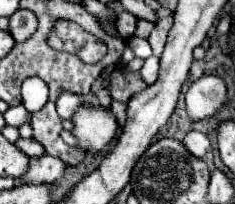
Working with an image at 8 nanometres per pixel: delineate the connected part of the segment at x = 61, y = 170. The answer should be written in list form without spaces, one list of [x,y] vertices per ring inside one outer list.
[[[43,154],[39,158],[31,158],[29,172],[21,178],[25,184],[39,184],[39,182],[55,182],[65,174],[67,164],[59,158]]]

